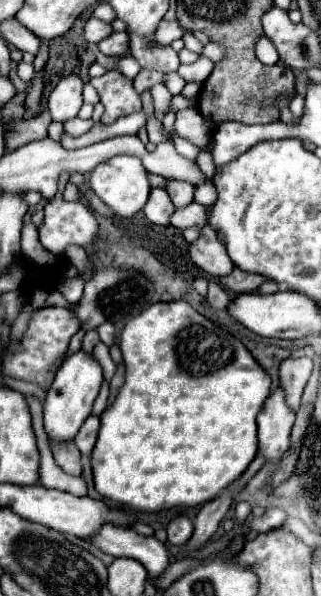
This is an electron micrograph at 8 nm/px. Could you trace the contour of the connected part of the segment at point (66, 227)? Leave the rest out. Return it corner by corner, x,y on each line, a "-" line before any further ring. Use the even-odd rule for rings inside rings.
63,172
59,178
55,199
45,207
45,221
39,229
39,241
57,257
69,245
87,247
97,239
99,225
93,213
81,203
69,203
63,199
63,191
70,175

